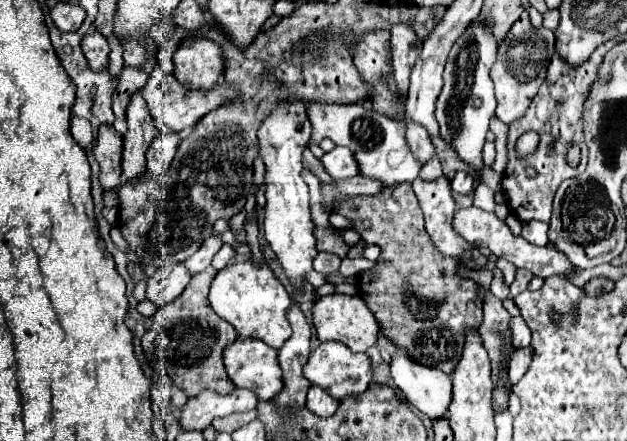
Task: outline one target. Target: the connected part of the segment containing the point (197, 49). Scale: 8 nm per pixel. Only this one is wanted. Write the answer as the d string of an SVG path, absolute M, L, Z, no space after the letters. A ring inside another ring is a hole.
M192 37L174 53L174 77L186 89L208 91L218 85L224 73L224 63L220 45L204 37Z

